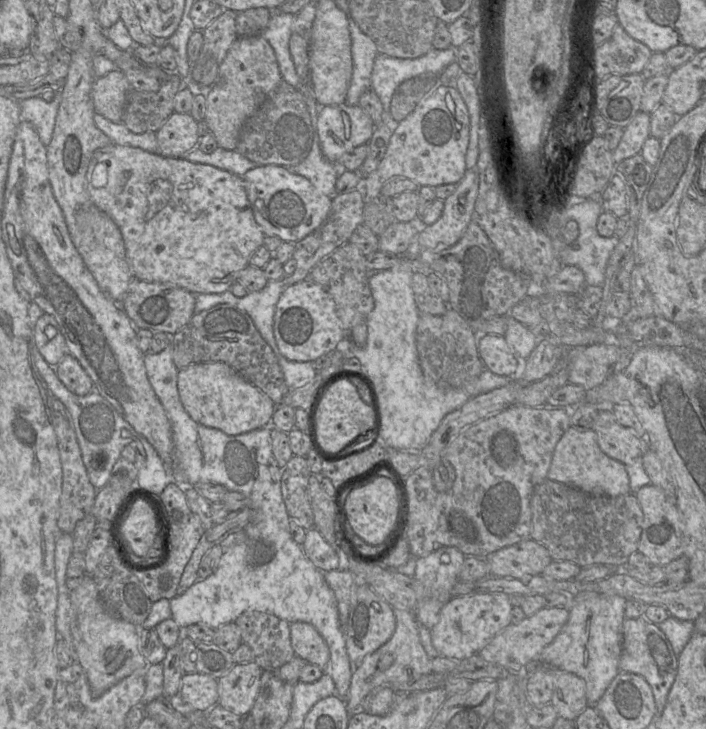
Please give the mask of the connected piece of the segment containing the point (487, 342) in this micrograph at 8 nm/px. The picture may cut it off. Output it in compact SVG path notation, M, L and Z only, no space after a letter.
M479 334L478 352L485 368L496 375L510 376L517 369L517 355L503 335Z

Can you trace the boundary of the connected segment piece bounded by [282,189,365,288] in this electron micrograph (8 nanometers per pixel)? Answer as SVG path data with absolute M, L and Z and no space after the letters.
M361 189L337 194L332 199L331 209L325 222L308 236L295 243L293 259L296 261L296 269L291 276L284 276L282 278L285 288L307 279L309 272L316 264L333 253L337 248L349 242L357 226L363 224L364 205L365 197Z

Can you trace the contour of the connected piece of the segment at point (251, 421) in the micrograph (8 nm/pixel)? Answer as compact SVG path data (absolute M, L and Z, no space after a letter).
M204 362L182 368L178 370L177 387L185 411L203 426L219 429L228 435L272 426L277 405L226 363Z

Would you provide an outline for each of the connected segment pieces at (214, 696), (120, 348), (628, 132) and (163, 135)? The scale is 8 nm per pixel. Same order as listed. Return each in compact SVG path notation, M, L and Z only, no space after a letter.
M184 674L179 695L190 709L208 711L219 705L218 679L207 674Z
M21 121L15 135L5 181L1 218L2 239L15 278L44 313L52 315L66 342L67 353L74 356L88 376L94 388L115 410L143 435L155 448L170 471L175 462L175 449L171 423L147 377L144 353L137 346L136 330L131 319L118 303L100 290L95 278L85 266L76 250L49 181L46 147L31 123Z
M640 110L623 129L623 136L612 151L612 158L616 164L641 152L645 141L651 136L650 114Z
M173 112L156 131L157 153L164 157L180 157L198 147L198 123L190 113Z

